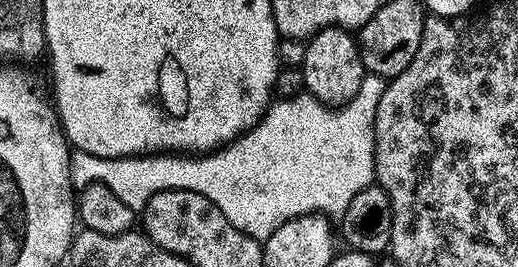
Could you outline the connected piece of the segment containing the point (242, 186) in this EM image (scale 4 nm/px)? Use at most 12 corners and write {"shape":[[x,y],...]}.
{"shape":[[387,82],[267,105],[201,155],[74,151],[70,180],[135,211],[196,191],[264,243],[375,184]]}

